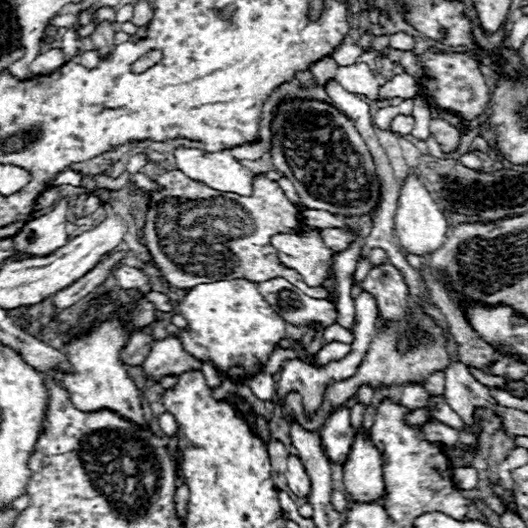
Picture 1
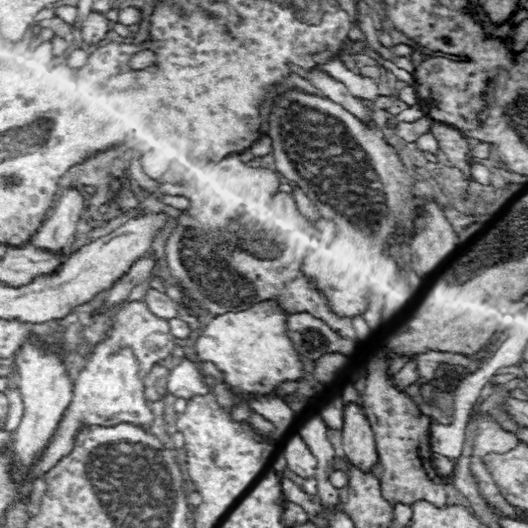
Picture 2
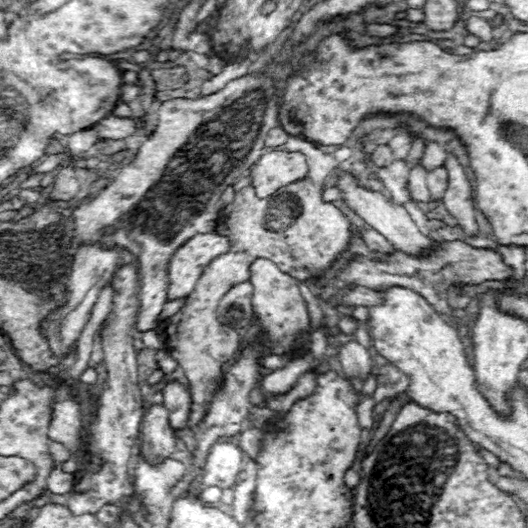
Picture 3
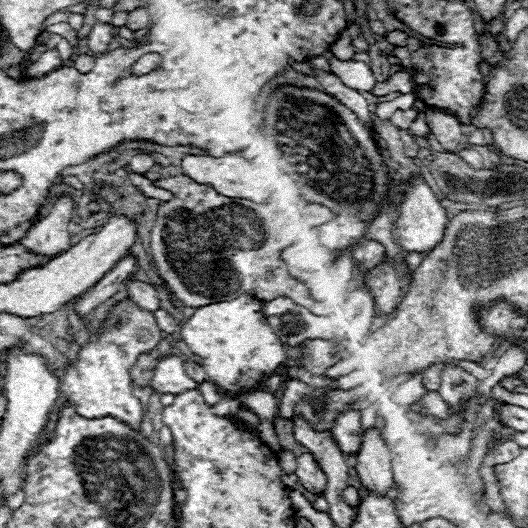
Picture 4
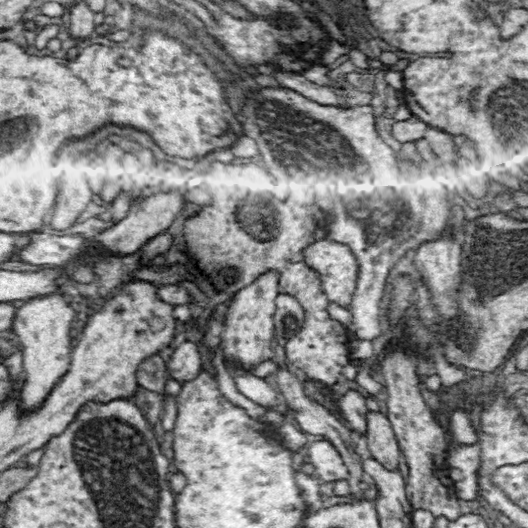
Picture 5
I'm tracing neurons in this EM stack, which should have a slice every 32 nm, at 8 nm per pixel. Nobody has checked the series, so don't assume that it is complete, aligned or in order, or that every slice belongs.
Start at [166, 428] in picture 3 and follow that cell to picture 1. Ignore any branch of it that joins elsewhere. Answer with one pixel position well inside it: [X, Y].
[363, 477]

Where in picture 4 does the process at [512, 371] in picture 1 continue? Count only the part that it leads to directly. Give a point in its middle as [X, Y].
[514, 361]

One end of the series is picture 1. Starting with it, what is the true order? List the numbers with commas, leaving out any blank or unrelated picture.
1, 4, 2, 5, 3

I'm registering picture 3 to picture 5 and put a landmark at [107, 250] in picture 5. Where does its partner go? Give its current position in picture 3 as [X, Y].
[432, 259]

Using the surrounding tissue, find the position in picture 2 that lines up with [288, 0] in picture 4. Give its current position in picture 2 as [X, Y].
[293, 10]

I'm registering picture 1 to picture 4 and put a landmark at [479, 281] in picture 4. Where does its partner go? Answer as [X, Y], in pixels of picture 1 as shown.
[480, 289]

